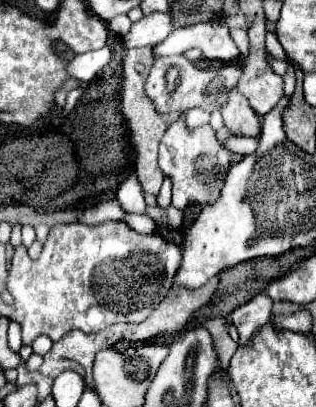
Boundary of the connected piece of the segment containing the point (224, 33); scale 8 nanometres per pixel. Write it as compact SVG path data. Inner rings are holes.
M206 21L178 29L166 41L154 47L154 55L174 55L188 51L190 47L200 47L206 53L206 59L232 61L240 57L240 51L232 41L226 23L222 21Z

